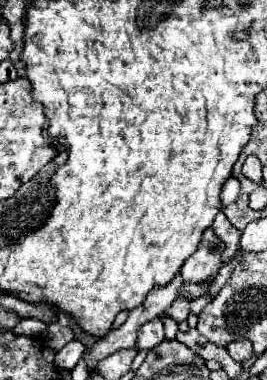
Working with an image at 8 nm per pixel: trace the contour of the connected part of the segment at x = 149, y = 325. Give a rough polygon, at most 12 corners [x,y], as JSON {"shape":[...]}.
{"shape":[[161,319],[141,325],[137,349],[163,341]]}

